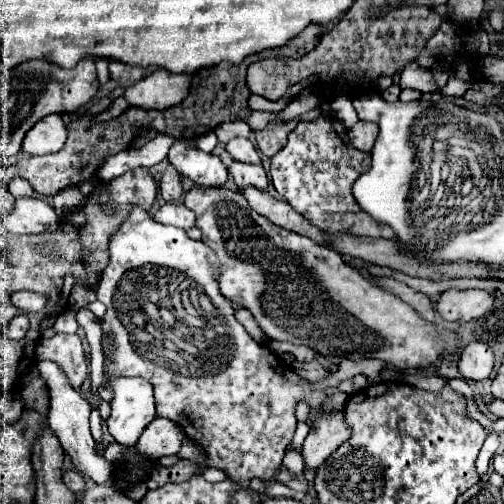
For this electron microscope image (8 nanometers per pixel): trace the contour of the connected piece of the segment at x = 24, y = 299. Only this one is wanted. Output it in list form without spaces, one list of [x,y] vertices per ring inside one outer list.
[[[15,292],[13,294],[13,304],[21,310],[21,312],[39,312],[47,306],[47,296],[39,294],[39,292]]]

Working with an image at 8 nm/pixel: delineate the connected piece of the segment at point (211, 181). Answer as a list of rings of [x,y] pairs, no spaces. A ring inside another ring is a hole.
[[[185,142],[173,144],[169,150],[169,162],[197,186],[223,186],[227,182],[227,168],[215,154],[187,148]]]

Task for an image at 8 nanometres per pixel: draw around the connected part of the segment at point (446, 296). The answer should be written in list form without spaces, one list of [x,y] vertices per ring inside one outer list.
[[[447,290],[437,300],[437,312],[451,322],[469,322],[481,318],[493,306],[487,290]]]

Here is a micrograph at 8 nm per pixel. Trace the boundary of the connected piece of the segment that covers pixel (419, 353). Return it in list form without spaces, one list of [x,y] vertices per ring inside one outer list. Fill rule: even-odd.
[[[193,188],[185,194],[185,206],[197,214],[197,228],[203,230],[201,240],[219,258],[221,294],[247,308],[271,340],[305,344],[323,356],[379,358],[397,370],[427,368],[443,354],[455,354],[463,348],[455,332],[427,322],[415,308],[373,286],[359,270],[345,264],[335,250],[319,246],[311,238],[285,230],[257,214],[241,192]],[[365,288],[367,318],[363,312]]]

